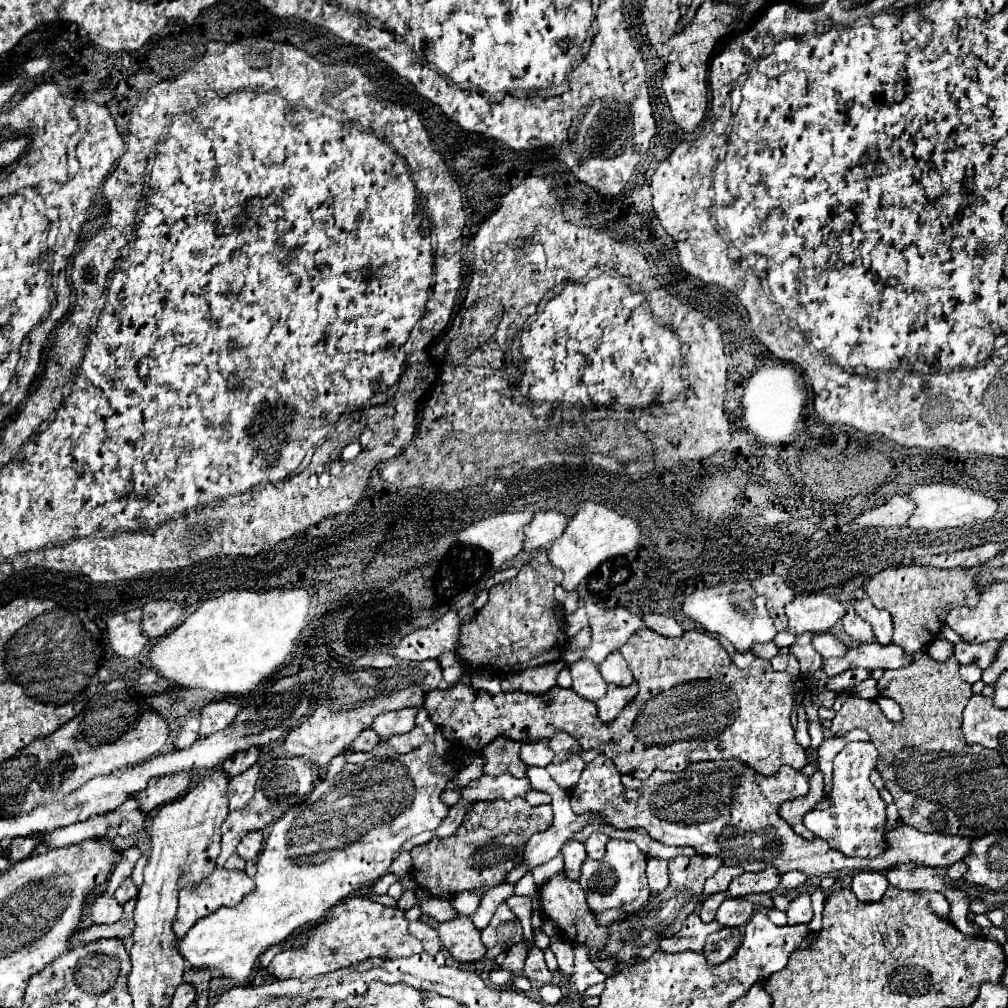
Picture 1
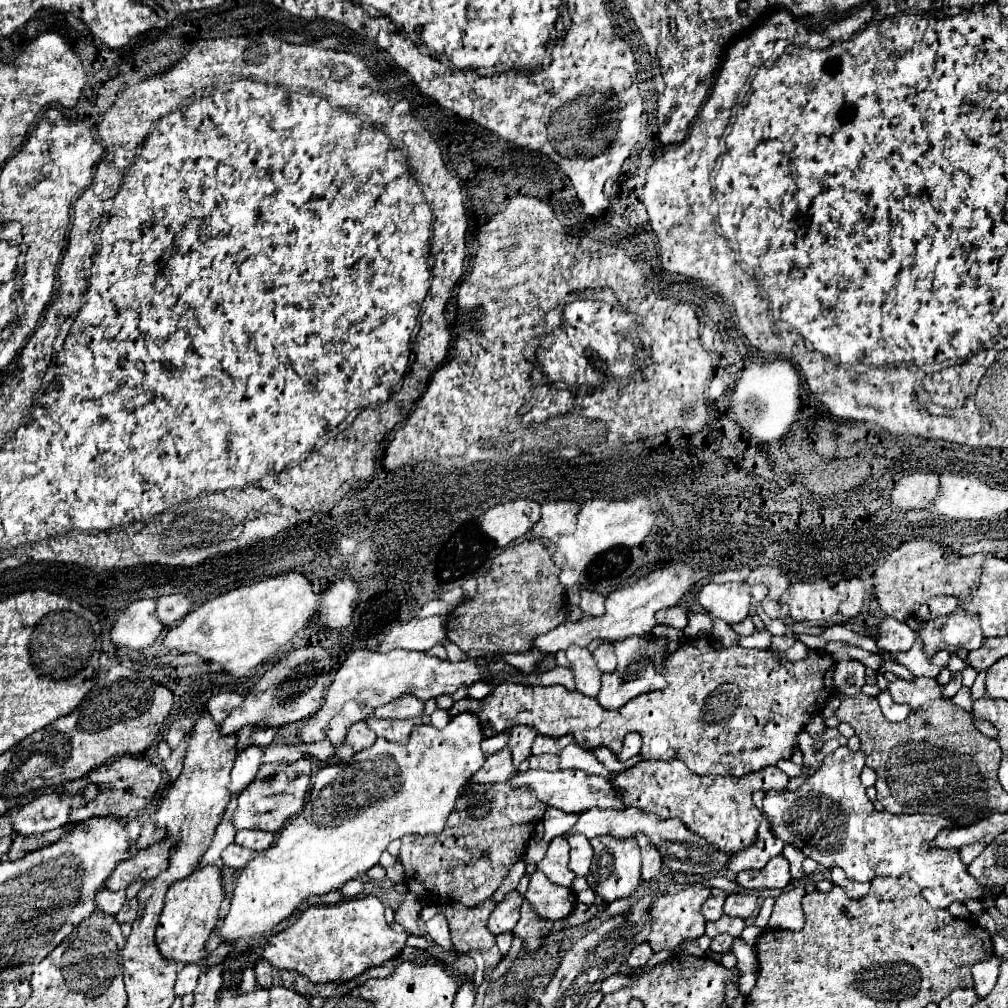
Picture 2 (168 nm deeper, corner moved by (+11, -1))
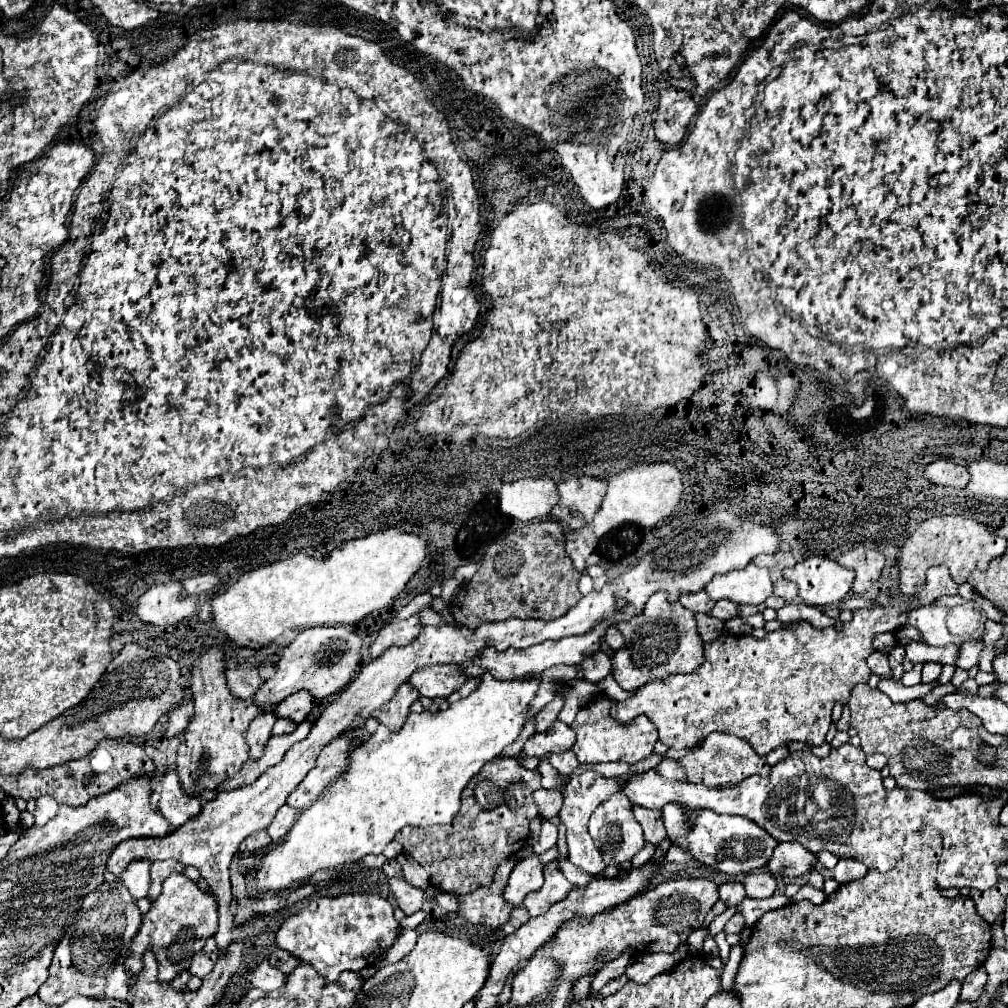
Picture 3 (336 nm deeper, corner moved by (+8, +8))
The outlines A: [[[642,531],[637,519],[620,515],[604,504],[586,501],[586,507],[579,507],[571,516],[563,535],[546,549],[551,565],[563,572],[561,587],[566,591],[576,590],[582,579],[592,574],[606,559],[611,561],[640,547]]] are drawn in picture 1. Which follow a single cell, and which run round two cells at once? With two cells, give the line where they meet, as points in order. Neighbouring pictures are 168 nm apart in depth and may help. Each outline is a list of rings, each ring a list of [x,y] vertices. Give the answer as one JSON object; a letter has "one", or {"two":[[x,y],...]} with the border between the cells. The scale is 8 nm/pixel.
{"A":"one"}

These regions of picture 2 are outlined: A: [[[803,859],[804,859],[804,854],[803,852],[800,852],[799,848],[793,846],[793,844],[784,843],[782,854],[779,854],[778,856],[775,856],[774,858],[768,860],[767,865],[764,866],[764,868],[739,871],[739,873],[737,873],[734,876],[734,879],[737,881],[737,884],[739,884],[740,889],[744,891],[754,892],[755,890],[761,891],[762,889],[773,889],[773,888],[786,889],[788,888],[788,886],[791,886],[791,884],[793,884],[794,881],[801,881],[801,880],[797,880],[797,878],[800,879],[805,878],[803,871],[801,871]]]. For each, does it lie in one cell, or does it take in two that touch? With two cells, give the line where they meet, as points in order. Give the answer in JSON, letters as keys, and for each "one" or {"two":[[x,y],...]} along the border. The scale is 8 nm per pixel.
{"A":{"two":[[782,854],[788,861],[789,872],[794,880]]}}

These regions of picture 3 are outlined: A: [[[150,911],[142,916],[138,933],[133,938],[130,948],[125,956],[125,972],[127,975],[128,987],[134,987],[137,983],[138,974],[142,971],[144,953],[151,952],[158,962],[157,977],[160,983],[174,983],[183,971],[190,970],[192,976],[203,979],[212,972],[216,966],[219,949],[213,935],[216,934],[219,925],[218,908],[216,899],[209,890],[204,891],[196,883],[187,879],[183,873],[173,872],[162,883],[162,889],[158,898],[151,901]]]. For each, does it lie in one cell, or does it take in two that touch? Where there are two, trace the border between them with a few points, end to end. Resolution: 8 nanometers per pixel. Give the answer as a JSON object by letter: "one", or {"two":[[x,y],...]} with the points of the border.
{"A":{"two":[[212,938],[209,938],[190,959],[189,969]]}}

